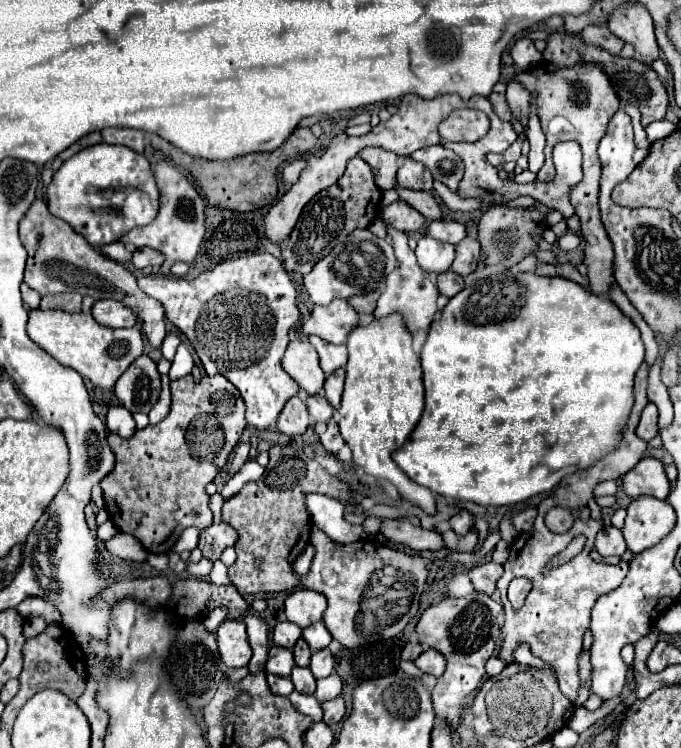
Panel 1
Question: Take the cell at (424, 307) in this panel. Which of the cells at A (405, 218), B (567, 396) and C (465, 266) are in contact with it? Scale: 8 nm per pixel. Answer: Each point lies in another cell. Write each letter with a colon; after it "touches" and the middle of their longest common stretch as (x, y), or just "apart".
A: touches (396, 229)
B: touches (432, 321)
C: apart

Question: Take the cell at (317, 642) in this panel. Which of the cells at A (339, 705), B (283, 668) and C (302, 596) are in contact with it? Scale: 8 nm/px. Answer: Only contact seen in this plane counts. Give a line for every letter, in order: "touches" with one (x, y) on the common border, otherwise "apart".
A: apart
B: apart
C: touches (312, 623)

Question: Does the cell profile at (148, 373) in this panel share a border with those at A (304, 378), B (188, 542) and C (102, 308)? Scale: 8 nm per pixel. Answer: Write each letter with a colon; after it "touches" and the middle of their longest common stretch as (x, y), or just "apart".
A: apart
B: apart
C: apart

